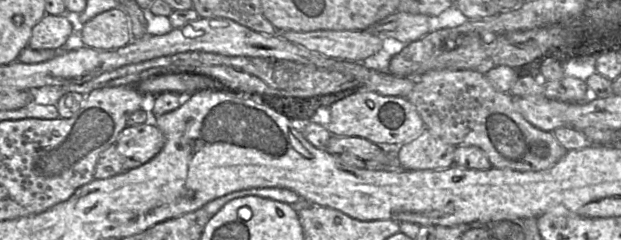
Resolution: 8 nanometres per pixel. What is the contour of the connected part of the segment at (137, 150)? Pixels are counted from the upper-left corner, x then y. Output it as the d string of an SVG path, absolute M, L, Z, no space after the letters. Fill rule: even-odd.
M152 121L138 126L126 126L115 143L125 171L149 162L164 145L165 137Z

